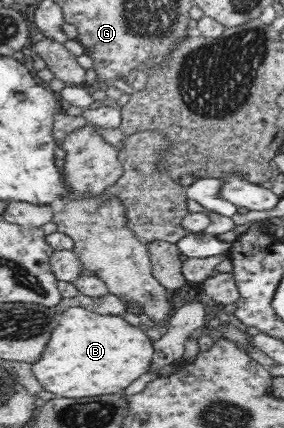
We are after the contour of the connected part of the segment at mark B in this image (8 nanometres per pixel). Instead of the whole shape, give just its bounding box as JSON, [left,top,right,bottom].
[32,307,153,398]

